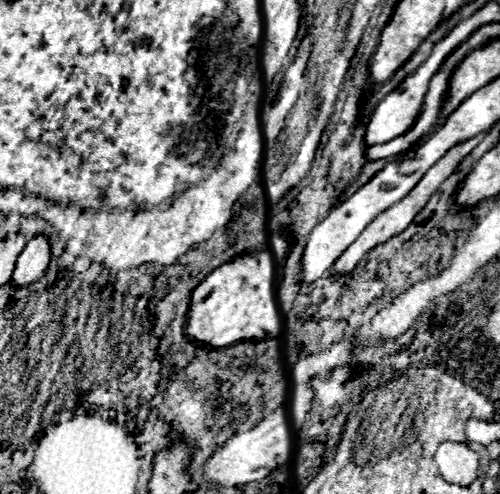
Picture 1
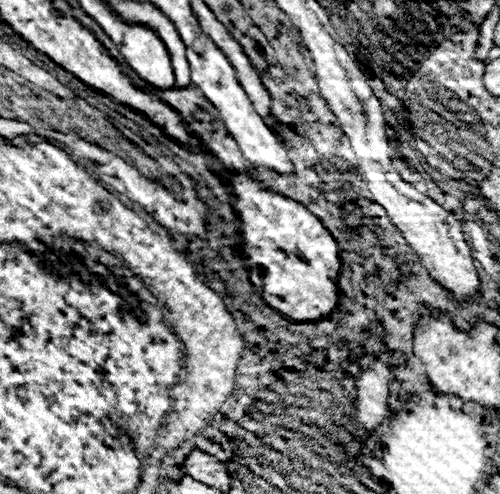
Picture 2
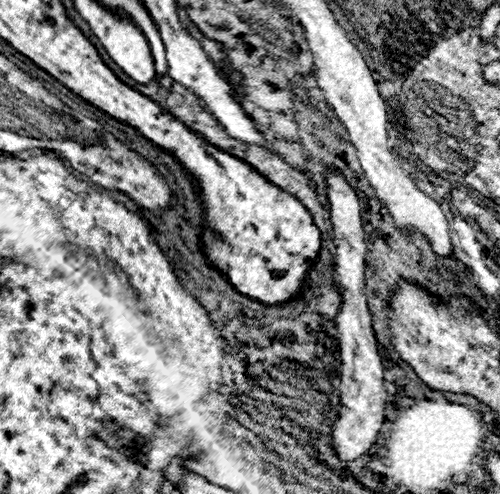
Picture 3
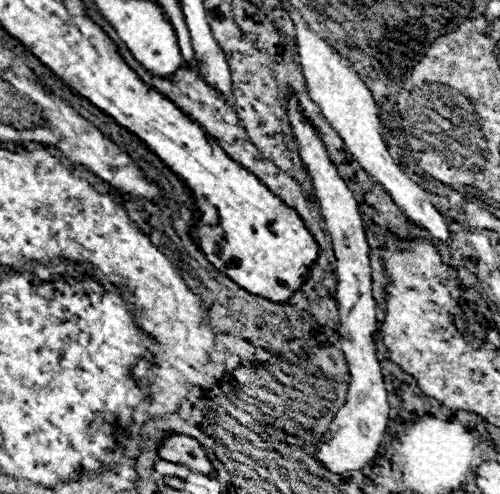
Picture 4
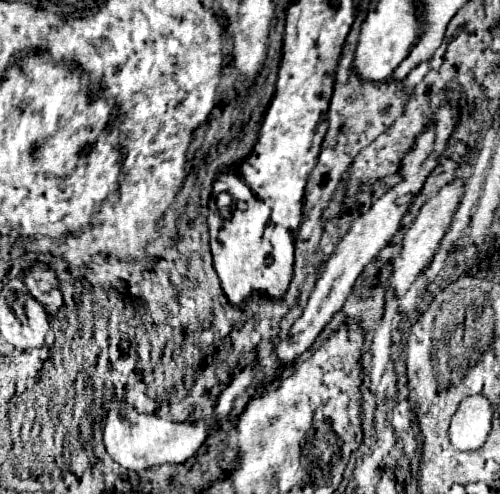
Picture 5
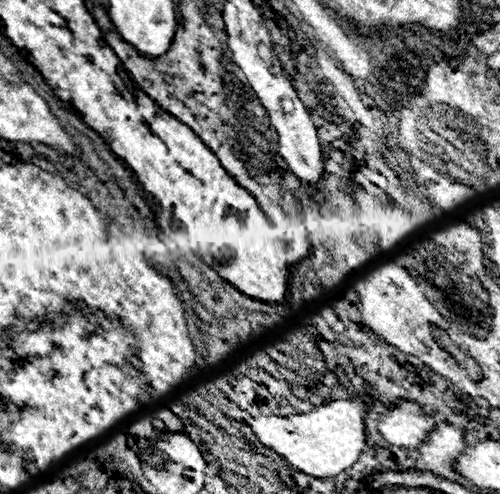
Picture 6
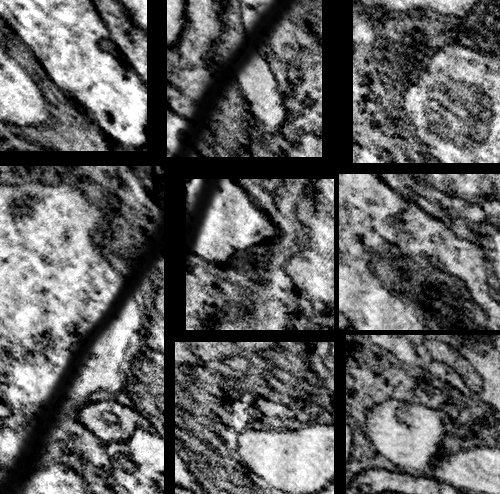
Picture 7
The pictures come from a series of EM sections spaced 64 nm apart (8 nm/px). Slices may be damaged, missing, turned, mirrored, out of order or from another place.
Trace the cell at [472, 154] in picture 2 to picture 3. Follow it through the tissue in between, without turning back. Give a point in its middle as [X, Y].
[449, 81]

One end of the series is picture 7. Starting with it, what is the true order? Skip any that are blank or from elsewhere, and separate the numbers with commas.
7, 6, 5, 4, 3, 2, 1

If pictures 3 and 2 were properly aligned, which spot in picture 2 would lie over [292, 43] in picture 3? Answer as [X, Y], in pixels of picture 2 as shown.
[291, 52]

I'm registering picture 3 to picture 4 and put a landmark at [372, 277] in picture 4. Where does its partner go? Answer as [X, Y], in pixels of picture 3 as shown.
[366, 264]

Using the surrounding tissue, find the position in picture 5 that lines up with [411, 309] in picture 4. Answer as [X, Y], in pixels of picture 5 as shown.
[296, 411]

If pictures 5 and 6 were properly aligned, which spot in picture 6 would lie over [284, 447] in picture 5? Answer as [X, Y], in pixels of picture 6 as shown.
[435, 325]

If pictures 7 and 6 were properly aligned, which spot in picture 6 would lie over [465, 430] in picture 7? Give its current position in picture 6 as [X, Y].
[466, 422]

